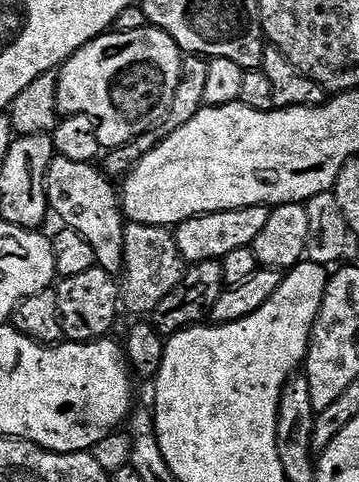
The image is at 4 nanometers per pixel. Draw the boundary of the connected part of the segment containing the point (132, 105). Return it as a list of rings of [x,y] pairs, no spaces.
[[[150,24],[133,32],[115,30],[101,34],[82,46],[58,71],[60,115],[84,114],[94,118],[99,123],[99,144],[104,151],[127,146],[143,133],[150,114],[170,107],[181,80],[184,57],[173,36]]]

